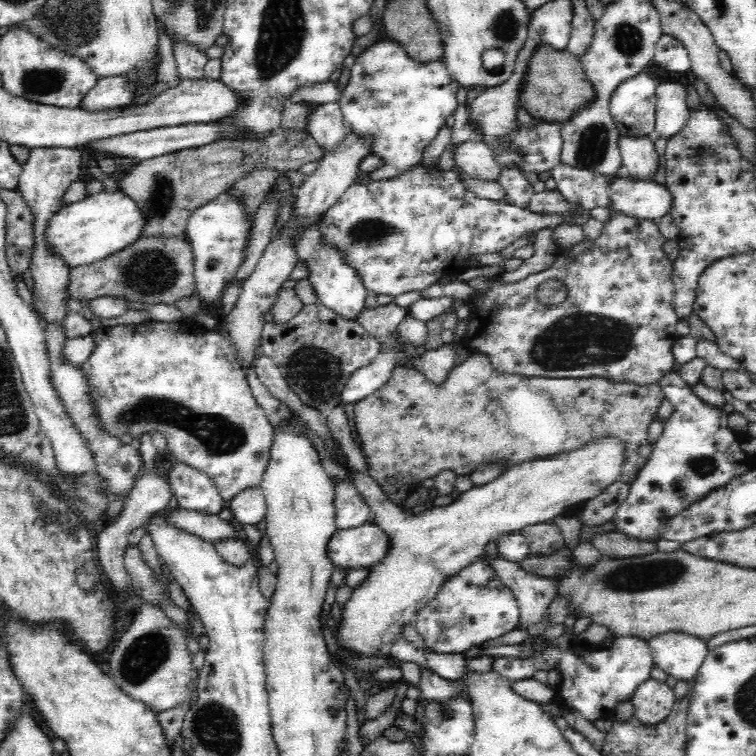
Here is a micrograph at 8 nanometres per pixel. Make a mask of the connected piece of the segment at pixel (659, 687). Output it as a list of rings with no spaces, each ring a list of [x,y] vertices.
[[[650,678],[637,686],[630,701],[634,706],[634,717],[641,724],[656,726],[668,718],[676,700],[672,688]]]

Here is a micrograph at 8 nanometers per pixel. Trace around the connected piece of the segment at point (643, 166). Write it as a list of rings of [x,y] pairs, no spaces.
[[[621,136],[620,153],[623,172],[634,180],[654,182],[662,156],[655,148],[654,140]]]

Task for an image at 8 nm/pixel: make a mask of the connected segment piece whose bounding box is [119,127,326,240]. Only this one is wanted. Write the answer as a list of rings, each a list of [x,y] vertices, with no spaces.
[[[278,128],[264,140],[218,140],[211,144],[199,147],[170,152],[156,156],[156,158],[139,161],[134,165],[119,181],[119,190],[128,195],[130,199],[136,202],[140,211],[144,214],[143,231],[141,238],[144,237],[176,237],[179,240],[187,238],[187,222],[189,214],[205,205],[208,201],[214,200],[220,192],[233,186],[244,176],[256,172],[256,170],[274,170],[279,174],[288,174],[296,172],[303,165],[320,160],[326,153],[323,148],[307,132],[301,132],[300,129]]]

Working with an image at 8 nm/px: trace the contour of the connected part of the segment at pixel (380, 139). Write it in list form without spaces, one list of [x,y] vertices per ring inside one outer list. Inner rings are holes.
[[[384,34],[376,36],[376,40],[374,40],[366,50],[362,50],[362,52],[355,57],[349,70],[350,74],[348,74],[348,82],[345,87],[342,88],[342,94],[340,94],[340,99],[337,101],[337,104],[342,112],[343,123],[347,133],[364,137],[365,144],[369,144],[369,148],[372,149],[370,153],[376,155],[376,157],[380,157],[382,160],[382,167],[368,174],[370,181],[392,179],[393,177],[399,176],[401,173],[408,172],[410,168],[416,168],[416,165],[421,164],[424,148],[428,144],[431,144],[431,141],[437,136],[439,129],[445,124],[446,117],[454,113],[458,105],[456,100],[456,88],[458,88],[458,83],[449,74],[446,63],[443,59],[434,60],[425,64],[422,62],[418,63],[416,60],[409,58],[404,47],[401,46],[399,42],[390,40],[387,35]]]

